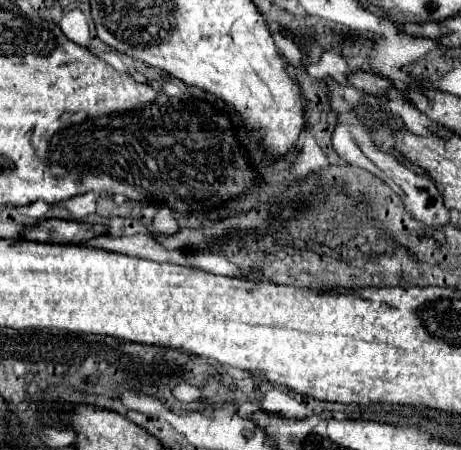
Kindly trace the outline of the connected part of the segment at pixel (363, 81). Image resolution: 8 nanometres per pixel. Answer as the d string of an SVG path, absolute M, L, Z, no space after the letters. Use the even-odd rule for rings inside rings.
M362 71L348 75L348 81L356 89L362 89L362 91L368 91L368 93L386 93L392 87L390 81L376 77L376 75L370 75L370 73L362 73Z

